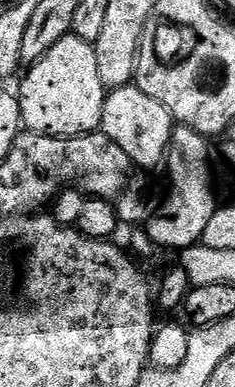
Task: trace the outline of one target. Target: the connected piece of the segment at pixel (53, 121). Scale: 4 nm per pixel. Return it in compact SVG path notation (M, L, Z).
M65 36L28 69L21 84L21 123L38 136L88 136L101 127L107 90L99 78L95 47L83 38Z

